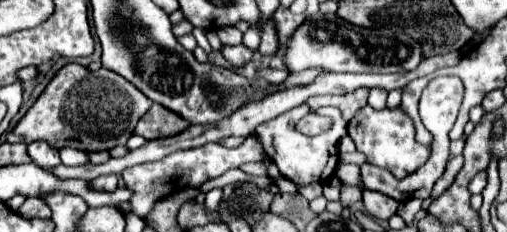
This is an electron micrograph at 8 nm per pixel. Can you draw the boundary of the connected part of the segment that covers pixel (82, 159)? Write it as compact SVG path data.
M65 147L59 150L61 162L67 166L80 166L89 163L86 152Z

